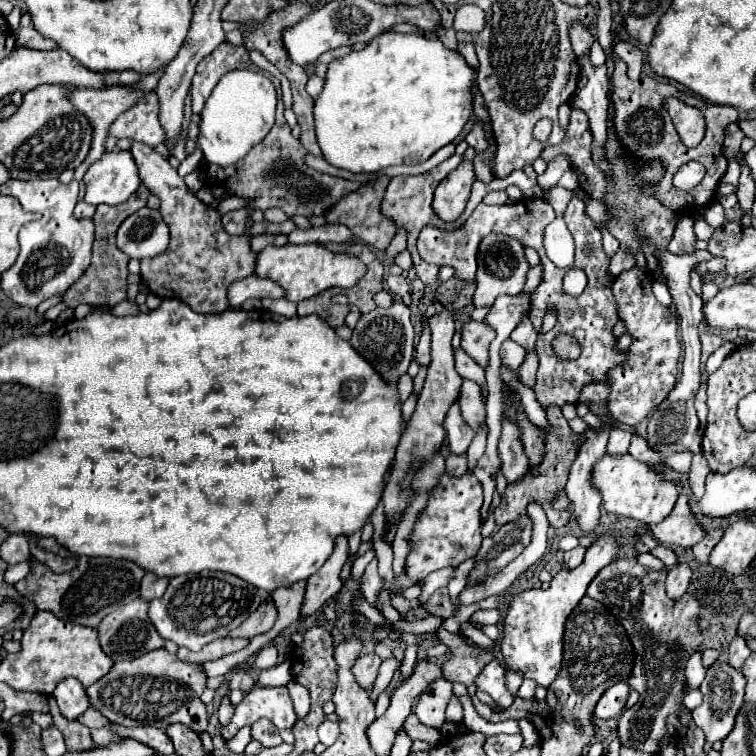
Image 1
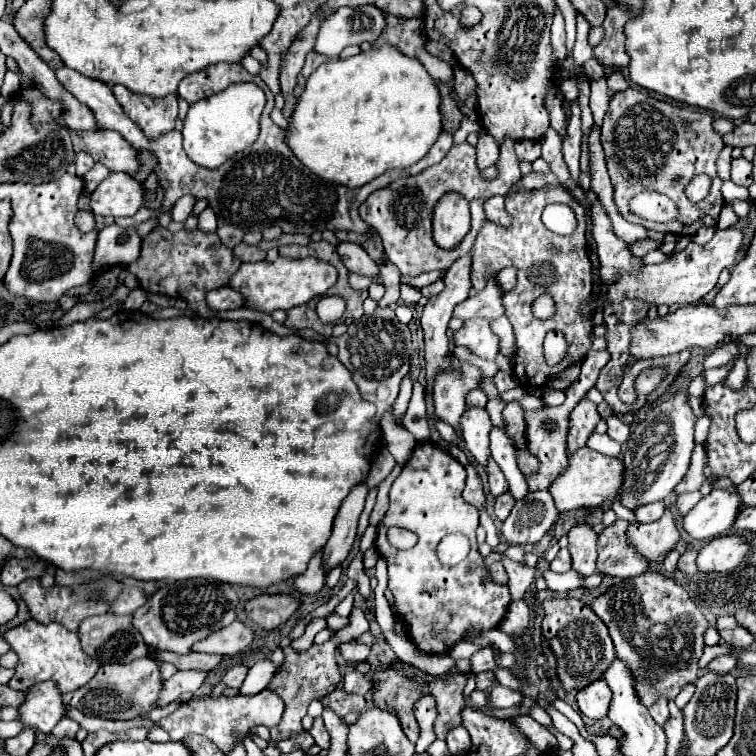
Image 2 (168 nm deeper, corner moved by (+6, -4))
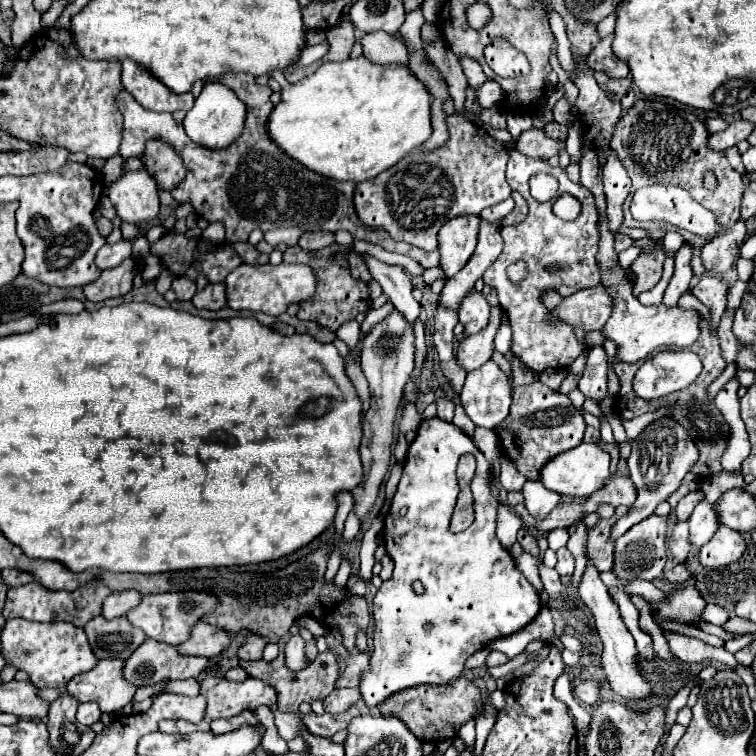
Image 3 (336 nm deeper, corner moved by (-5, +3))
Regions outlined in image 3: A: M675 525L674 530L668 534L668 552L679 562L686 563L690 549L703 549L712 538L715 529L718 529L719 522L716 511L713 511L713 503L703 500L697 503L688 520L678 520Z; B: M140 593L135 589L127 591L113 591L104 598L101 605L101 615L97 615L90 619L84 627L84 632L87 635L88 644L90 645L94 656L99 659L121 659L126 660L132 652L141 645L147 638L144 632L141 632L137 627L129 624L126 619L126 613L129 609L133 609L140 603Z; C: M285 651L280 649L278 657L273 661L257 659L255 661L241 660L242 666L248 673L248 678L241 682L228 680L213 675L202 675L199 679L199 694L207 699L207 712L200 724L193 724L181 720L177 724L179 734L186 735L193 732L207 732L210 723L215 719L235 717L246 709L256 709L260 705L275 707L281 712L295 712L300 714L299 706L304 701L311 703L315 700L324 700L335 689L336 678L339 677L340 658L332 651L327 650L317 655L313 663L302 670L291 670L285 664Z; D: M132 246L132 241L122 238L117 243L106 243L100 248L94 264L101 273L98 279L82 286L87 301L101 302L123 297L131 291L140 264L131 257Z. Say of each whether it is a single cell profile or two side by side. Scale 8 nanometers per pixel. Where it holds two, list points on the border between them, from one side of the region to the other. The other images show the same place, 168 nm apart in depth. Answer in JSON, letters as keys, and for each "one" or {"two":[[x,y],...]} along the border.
{"A":{"two":[[687,520],[687,543],[690,548]]},"B":{"two":[[100,616],[106,619],[125,616]]},"C":{"two":[[249,676],[264,680],[277,693],[275,707]]},"D":{"two":[[130,257],[128,256],[116,266],[101,270]]}}

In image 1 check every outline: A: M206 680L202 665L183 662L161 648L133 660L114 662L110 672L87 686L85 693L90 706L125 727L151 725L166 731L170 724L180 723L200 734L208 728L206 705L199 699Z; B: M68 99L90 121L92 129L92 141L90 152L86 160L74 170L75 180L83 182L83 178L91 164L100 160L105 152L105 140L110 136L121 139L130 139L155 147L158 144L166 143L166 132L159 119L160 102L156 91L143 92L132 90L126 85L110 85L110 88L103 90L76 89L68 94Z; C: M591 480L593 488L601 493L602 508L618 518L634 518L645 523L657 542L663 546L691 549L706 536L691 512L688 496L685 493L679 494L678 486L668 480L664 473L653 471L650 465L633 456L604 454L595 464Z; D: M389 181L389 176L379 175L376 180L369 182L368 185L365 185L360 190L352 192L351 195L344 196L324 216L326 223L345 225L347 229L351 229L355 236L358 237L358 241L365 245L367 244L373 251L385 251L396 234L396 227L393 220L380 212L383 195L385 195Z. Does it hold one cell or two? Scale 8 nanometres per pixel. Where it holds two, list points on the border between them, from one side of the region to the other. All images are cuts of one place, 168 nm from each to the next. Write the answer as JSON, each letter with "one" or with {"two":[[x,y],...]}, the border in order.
{"A":"one","B":{"two":[[146,92],[110,124],[108,134]]},"C":{"two":[[679,494],[668,514],[659,522],[648,525]]},"D":"one"}

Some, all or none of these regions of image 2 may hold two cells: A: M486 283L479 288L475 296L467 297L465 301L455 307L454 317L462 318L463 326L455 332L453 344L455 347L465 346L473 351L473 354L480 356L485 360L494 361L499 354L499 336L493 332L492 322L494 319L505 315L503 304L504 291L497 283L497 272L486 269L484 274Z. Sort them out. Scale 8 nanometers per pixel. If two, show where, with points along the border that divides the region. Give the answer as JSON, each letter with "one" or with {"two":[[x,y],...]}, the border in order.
{"A":{"two":[[493,319],[474,316],[464,321]]}}

